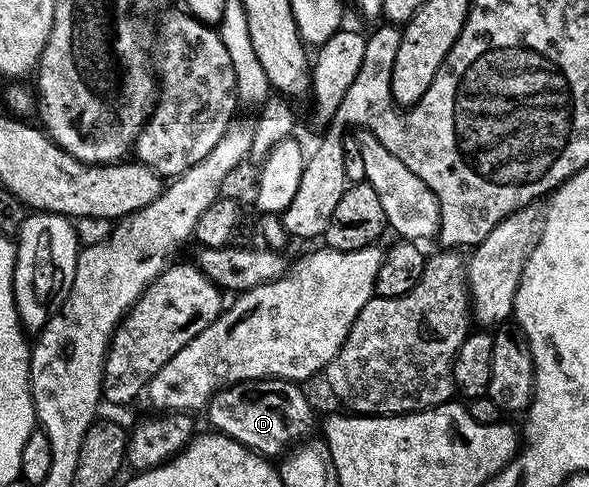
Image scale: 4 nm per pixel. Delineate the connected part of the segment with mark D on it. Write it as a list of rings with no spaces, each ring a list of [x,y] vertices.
[[[257,378],[251,382],[237,382],[235,386],[226,386],[222,390],[217,390],[211,396],[210,403],[204,407],[204,415],[206,414],[207,420],[214,425],[211,427],[217,433],[226,434],[267,460],[274,460],[303,441],[309,435],[306,433],[314,426],[314,410],[310,407],[310,402],[302,389],[299,383],[289,382],[287,378]]]

